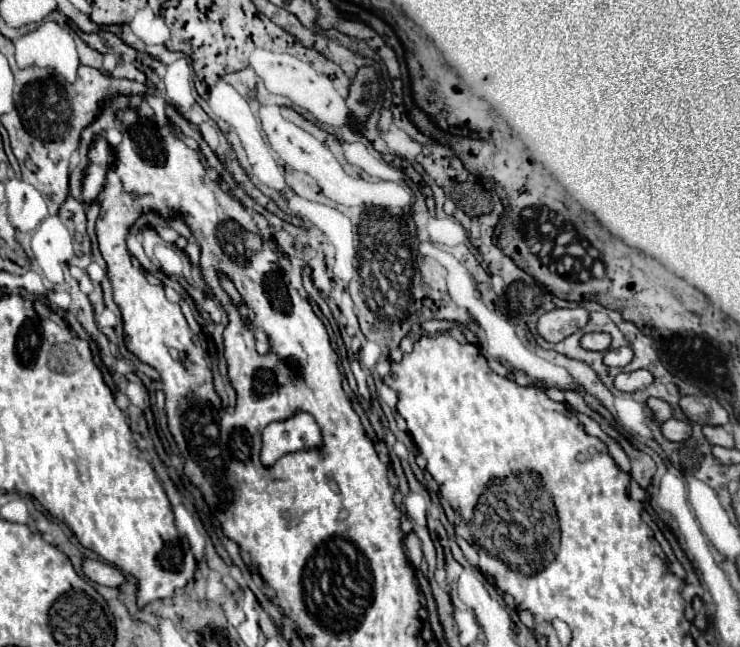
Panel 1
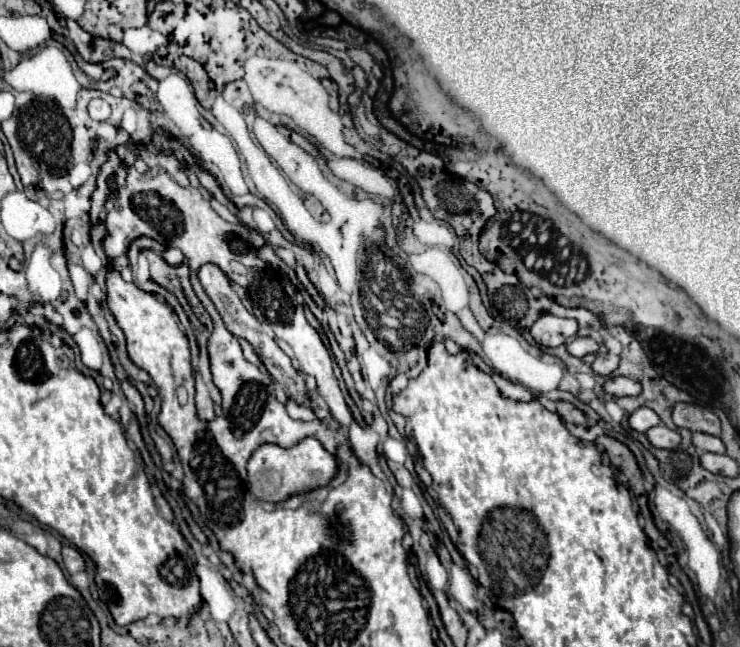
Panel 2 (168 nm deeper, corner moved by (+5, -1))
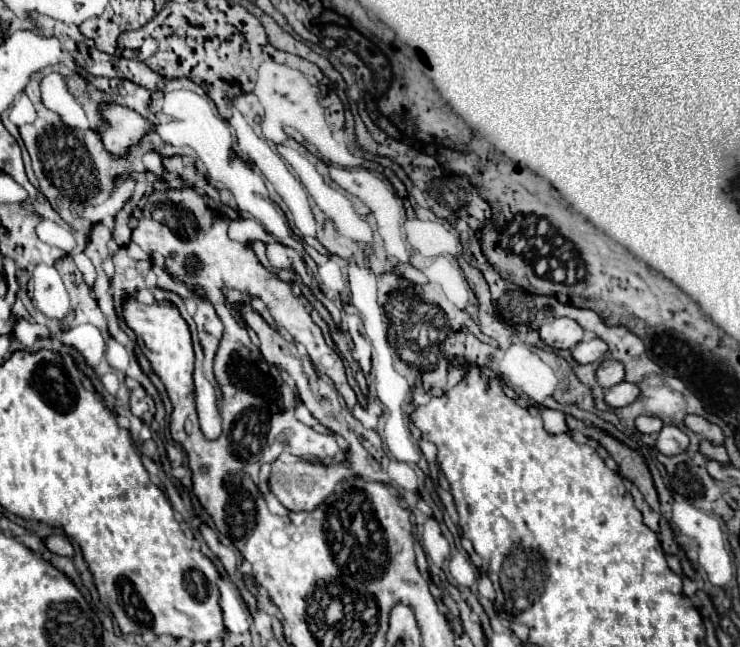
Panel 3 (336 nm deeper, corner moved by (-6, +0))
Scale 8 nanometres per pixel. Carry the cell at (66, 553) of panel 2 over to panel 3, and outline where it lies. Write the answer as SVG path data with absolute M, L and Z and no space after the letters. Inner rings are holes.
M51 535L51 537L47 537L45 543L47 543L49 551L53 551L57 555L65 555L65 557L71 557L71 559L75 557L75 549L65 535Z

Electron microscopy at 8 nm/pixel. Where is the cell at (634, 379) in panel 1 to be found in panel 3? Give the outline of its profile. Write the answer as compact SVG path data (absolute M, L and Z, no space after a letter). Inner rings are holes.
M621 381L619 385L613 385L611 389L605 391L605 401L611 407L625 407L633 403L639 397L639 387L629 381Z

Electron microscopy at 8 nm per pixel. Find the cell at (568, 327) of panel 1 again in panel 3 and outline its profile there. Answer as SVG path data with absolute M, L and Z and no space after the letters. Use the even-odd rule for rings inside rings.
M557 317L541 325L539 335L553 349L571 349L583 339L583 327L569 317Z

